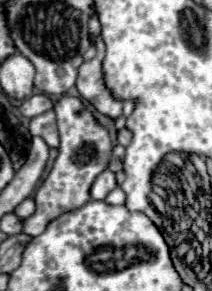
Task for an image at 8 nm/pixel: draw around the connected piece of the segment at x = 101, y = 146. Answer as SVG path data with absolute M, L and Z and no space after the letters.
M62 95L54 111L60 129L60 147L58 147L58 157L52 163L52 169L36 189L36 197L34 197L36 211L24 221L22 233L30 237L40 235L52 219L60 217L66 211L78 209L90 201L90 187L94 179L108 167L110 153L112 153L108 131L94 121L92 113L84 107L80 99Z

